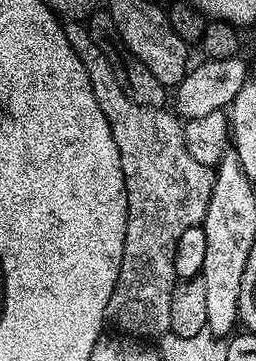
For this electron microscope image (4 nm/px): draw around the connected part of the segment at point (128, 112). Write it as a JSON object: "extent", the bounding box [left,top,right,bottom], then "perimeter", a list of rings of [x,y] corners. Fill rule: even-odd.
{"extent":[62,20,216,340],"perimeter":[[[68,20],[62,29],[86,68],[89,87],[94,88],[96,108],[106,116],[114,144],[118,144],[128,205],[126,244],[107,317],[111,325],[113,322],[120,329],[117,331],[148,340],[144,338],[156,338],[170,331],[170,296],[178,281],[174,272],[174,248],[178,248],[178,236],[186,228],[203,223],[216,176],[213,167],[200,164],[186,152],[184,128],[175,113],[167,114],[164,108],[142,108],[142,104],[134,104],[122,92],[105,47],[100,47],[84,26],[87,25],[83,21]]]}

